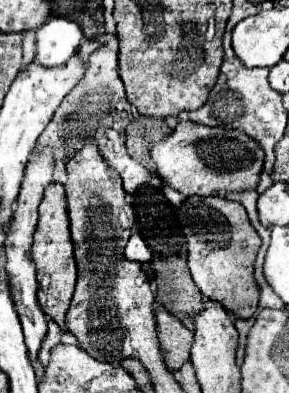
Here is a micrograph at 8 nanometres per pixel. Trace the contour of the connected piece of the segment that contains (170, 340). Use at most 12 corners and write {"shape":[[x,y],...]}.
{"shape":[[163,308],[155,322],[165,366],[189,360],[193,332]]}

